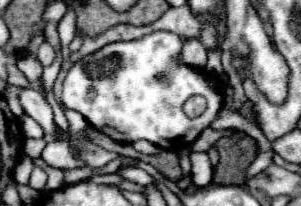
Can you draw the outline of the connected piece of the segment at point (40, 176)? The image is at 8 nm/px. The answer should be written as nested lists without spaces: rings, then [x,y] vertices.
[[[34,166],[32,174],[30,174],[30,182],[28,182],[28,186],[30,186],[30,188],[34,188],[34,190],[44,190],[46,180],[48,180],[48,174],[44,172],[44,168]]]

